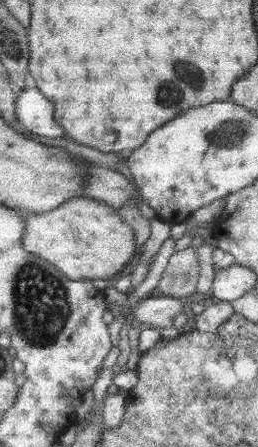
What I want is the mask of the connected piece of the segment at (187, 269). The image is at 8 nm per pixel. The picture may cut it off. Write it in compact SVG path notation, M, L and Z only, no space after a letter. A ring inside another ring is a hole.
M192 246L173 252L158 282L159 291L164 296L182 298L196 292L200 274L199 253Z

